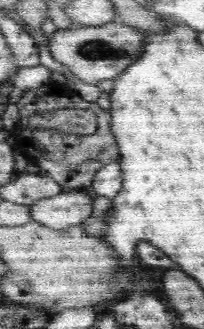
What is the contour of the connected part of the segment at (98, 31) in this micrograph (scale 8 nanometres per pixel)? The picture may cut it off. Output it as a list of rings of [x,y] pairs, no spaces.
[[[109,21],[108,24],[86,25],[86,28],[60,30],[50,42],[52,56],[68,66],[70,71],[87,84],[96,84],[101,80],[111,80],[121,73],[130,61],[139,55],[140,32],[121,21]]]

